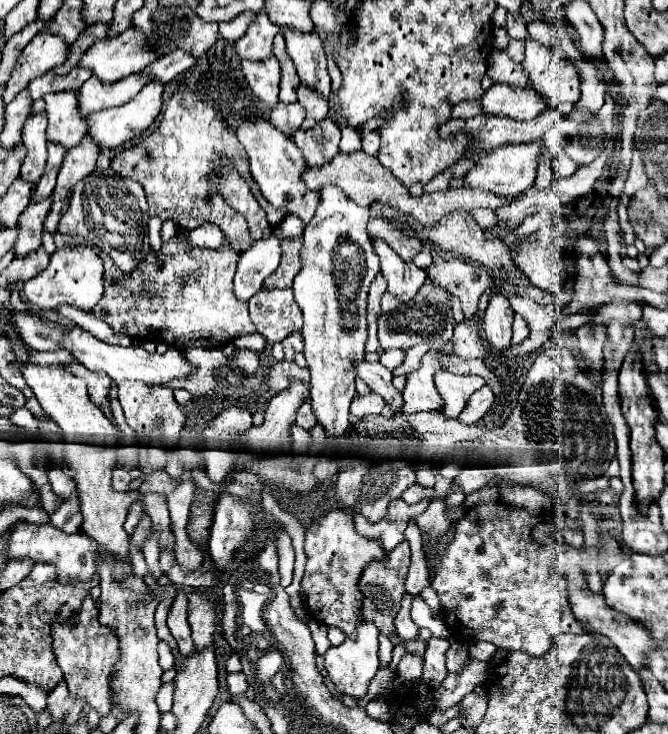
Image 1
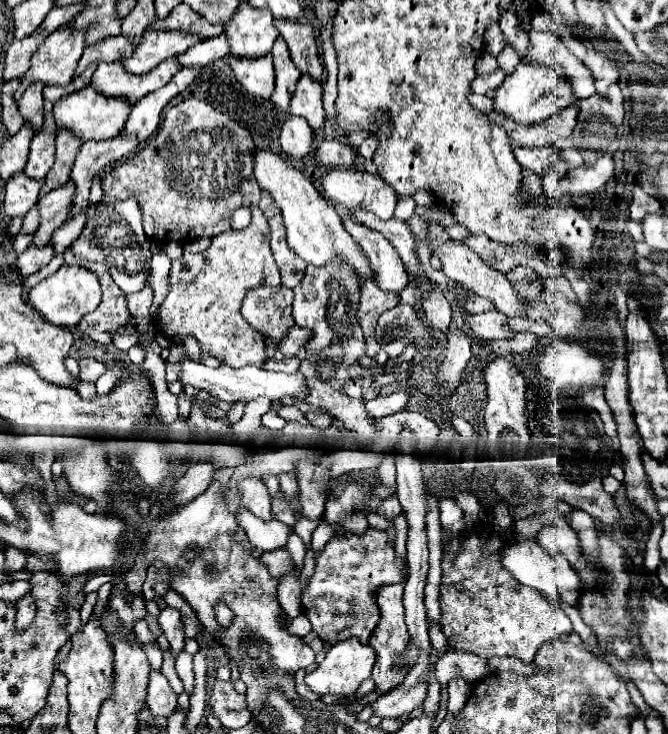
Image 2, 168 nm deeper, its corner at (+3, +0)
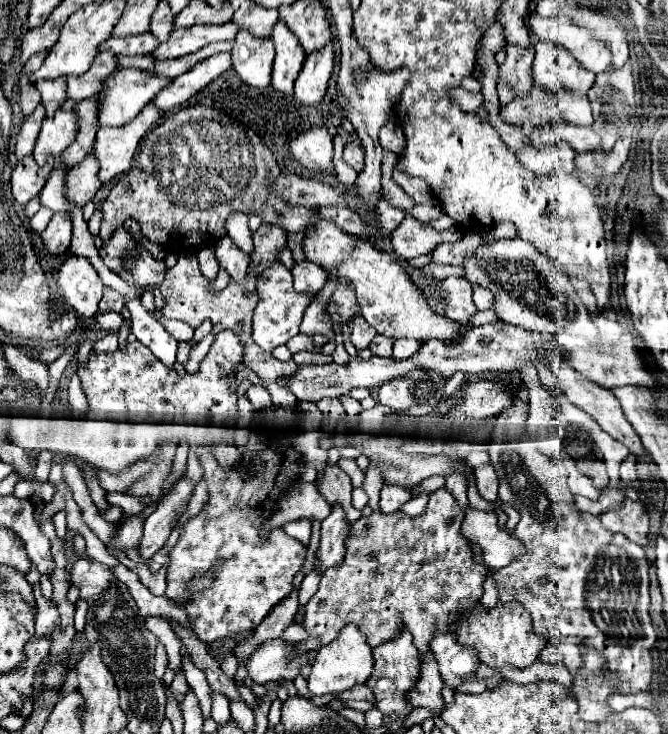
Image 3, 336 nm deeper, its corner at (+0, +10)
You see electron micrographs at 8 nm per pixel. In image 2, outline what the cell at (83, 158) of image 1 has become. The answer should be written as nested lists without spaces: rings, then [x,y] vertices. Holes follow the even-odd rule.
[[[114,137],[106,141],[86,141],[82,143],[74,167],[70,171],[70,183],[74,183],[74,199],[70,217],[78,215],[88,205],[88,191],[92,185],[92,177],[100,173],[104,167],[122,161],[132,155],[138,141],[128,137]]]

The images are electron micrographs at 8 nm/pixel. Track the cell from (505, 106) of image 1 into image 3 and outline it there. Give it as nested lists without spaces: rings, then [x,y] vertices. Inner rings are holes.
[[[539,41],[533,47],[535,47],[533,81],[537,85],[549,91],[571,89],[583,95],[593,87],[595,77],[571,77],[571,75],[595,75],[595,73],[581,67],[569,51],[547,41]]]

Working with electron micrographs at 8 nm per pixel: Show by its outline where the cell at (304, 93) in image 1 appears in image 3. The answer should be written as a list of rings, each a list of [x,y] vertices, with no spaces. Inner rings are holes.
[[[327,43],[317,53],[309,53],[295,81],[295,97],[307,105],[319,103],[327,91],[333,67],[335,67],[333,43]]]

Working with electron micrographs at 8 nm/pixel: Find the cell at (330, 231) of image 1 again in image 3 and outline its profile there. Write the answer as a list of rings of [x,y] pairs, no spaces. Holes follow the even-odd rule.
[[[307,261],[295,263],[291,273],[295,281],[295,291],[299,293],[319,293],[327,283],[327,271],[319,269],[319,265],[309,265]]]

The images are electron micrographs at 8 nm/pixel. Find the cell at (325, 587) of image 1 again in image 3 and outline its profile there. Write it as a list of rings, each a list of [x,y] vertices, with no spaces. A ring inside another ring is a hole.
[[[441,487],[439,491],[429,495],[427,509],[421,517],[407,517],[403,511],[395,511],[389,515],[375,511],[371,517],[361,517],[359,521],[351,523],[349,537],[345,541],[345,559],[339,567],[323,573],[319,591],[305,607],[303,627],[309,637],[295,645],[293,655],[303,655],[329,645],[347,623],[357,625],[371,647],[395,639],[395,635],[399,633],[399,625],[403,625],[403,629],[413,635],[413,645],[419,649],[419,653],[427,653],[427,649],[431,649],[429,645],[435,633],[453,633],[455,629],[451,625],[465,617],[471,607],[481,601],[483,581],[489,575],[489,569],[485,565],[473,561],[473,551],[459,533],[461,521],[461,507],[453,499],[453,495],[445,487]]]

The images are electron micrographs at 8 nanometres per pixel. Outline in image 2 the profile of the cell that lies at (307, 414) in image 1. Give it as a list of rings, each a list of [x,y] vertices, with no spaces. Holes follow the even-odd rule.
[[[306,413],[306,419],[310,421],[310,425],[314,425],[318,429],[326,429],[332,423],[332,417],[328,413]]]

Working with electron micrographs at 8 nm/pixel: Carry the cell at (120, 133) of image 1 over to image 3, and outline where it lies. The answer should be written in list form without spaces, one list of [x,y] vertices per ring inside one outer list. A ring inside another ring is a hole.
[[[219,53],[213,55],[199,65],[195,65],[191,71],[179,75],[169,87],[165,87],[155,99],[153,105],[157,105],[161,111],[171,111],[189,101],[195,93],[203,91],[207,85],[217,81],[223,73],[231,69],[231,55]]]

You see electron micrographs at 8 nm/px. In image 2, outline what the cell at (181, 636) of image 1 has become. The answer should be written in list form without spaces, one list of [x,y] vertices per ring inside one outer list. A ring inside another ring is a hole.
[[[182,649],[176,657],[176,673],[184,683],[184,689],[188,693],[192,693],[194,687],[194,673],[192,673],[192,655],[186,653],[186,649]]]

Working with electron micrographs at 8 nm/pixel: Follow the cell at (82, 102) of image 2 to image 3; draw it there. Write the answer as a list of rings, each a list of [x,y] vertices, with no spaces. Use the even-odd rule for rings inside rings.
[[[121,69],[107,81],[107,91],[101,93],[99,125],[121,127],[135,119],[141,109],[157,97],[173,79],[153,75],[141,69]]]

